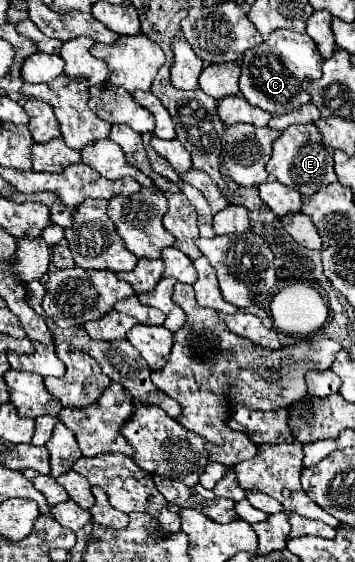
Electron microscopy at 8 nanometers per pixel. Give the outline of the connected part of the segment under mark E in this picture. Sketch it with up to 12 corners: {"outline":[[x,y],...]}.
{"outline":[[314,124],[290,126],[266,170],[310,196],[338,180]]}

